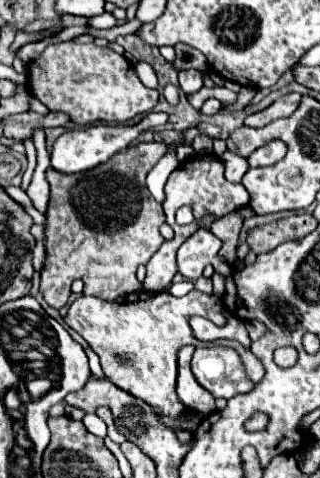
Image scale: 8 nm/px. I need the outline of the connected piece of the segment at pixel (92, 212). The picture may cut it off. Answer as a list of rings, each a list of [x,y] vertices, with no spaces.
[[[140,143],[128,147],[110,161],[98,165],[96,169],[64,175],[54,171],[52,167],[46,171],[46,179],[50,183],[50,205],[46,215],[46,267],[40,275],[40,293],[46,303],[54,309],[62,309],[70,297],[70,285],[74,279],[84,281],[82,295],[94,295],[106,301],[114,301],[120,295],[136,293],[142,289],[142,283],[136,279],[138,265],[146,265],[150,257],[164,243],[160,235],[160,225],[166,221],[160,203],[150,195],[146,187],[148,171],[158,163],[158,159],[166,153],[166,143]]]

